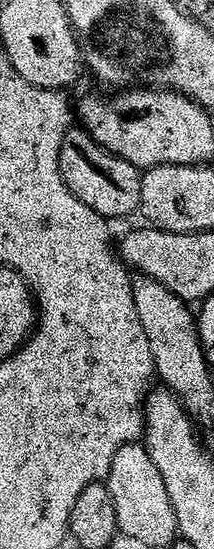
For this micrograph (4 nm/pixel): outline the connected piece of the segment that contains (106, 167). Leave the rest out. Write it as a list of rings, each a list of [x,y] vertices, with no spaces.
[[[71,128],[64,136],[64,144],[60,148],[60,172],[64,184],[76,197],[88,208],[92,208],[100,217],[107,220],[113,218],[126,218],[130,213],[137,211],[142,205],[142,175],[139,167],[128,164],[128,160],[117,158],[112,152],[108,152],[96,140],[91,138],[82,128]]]

